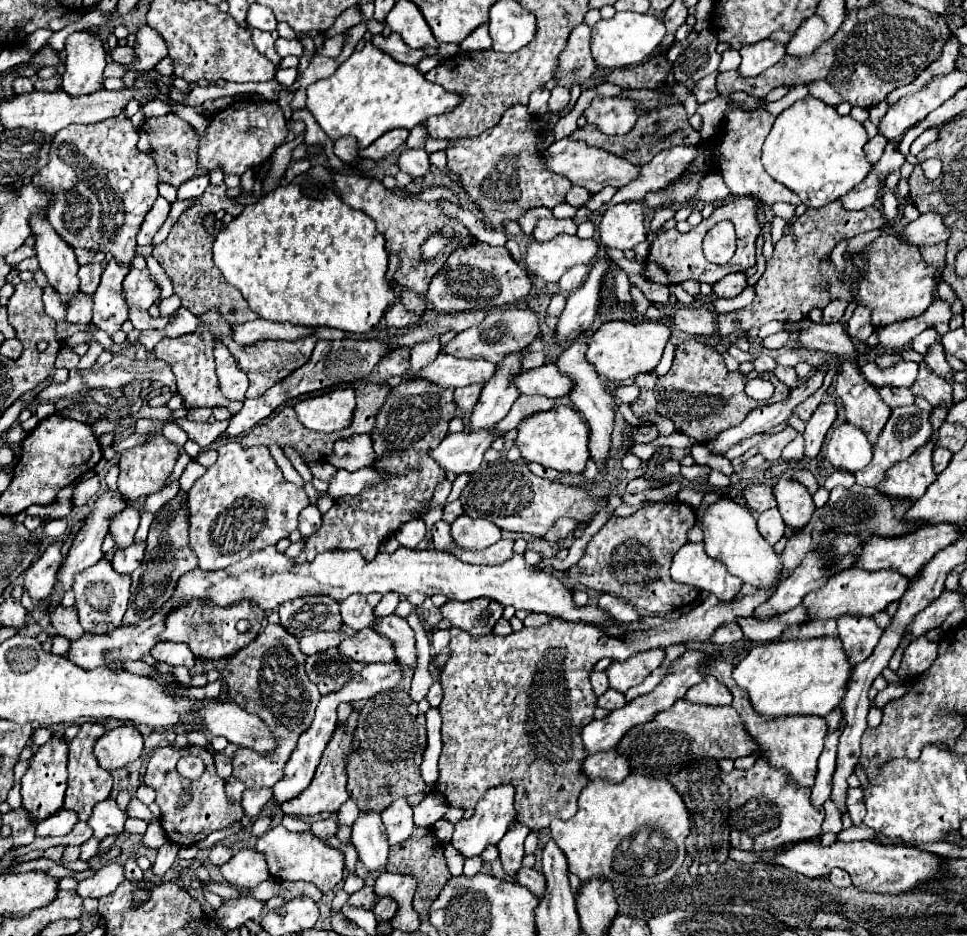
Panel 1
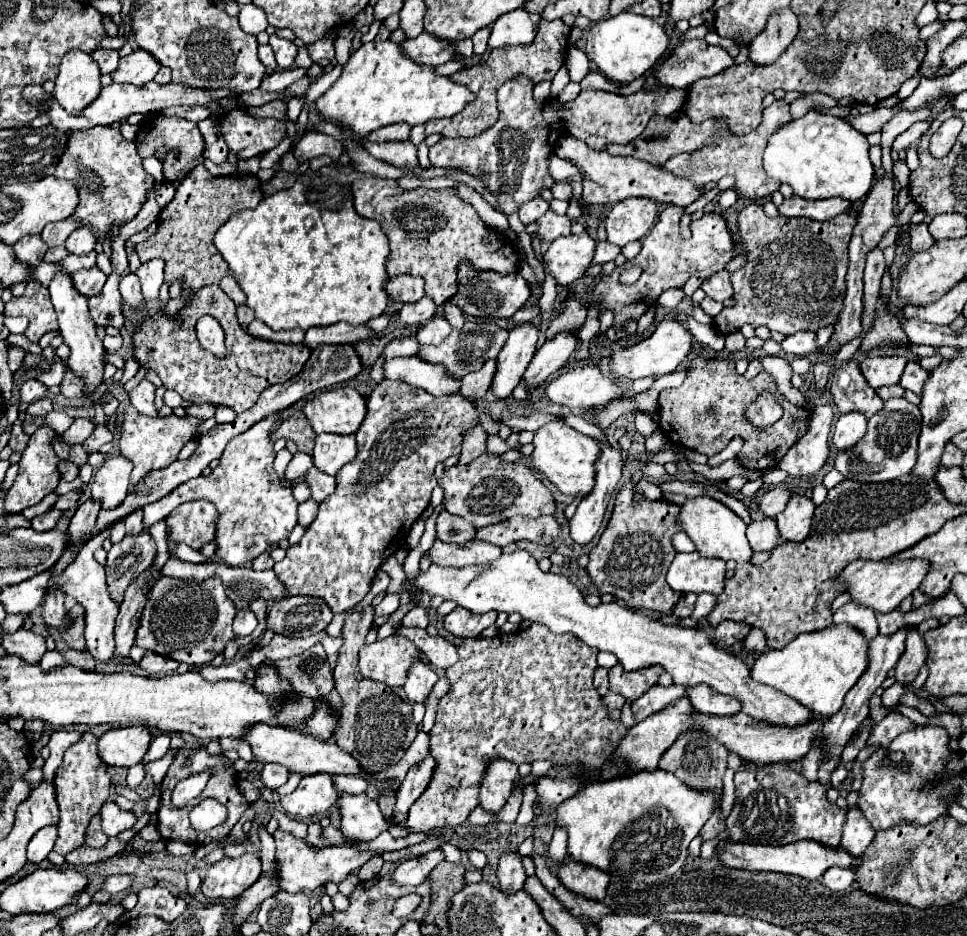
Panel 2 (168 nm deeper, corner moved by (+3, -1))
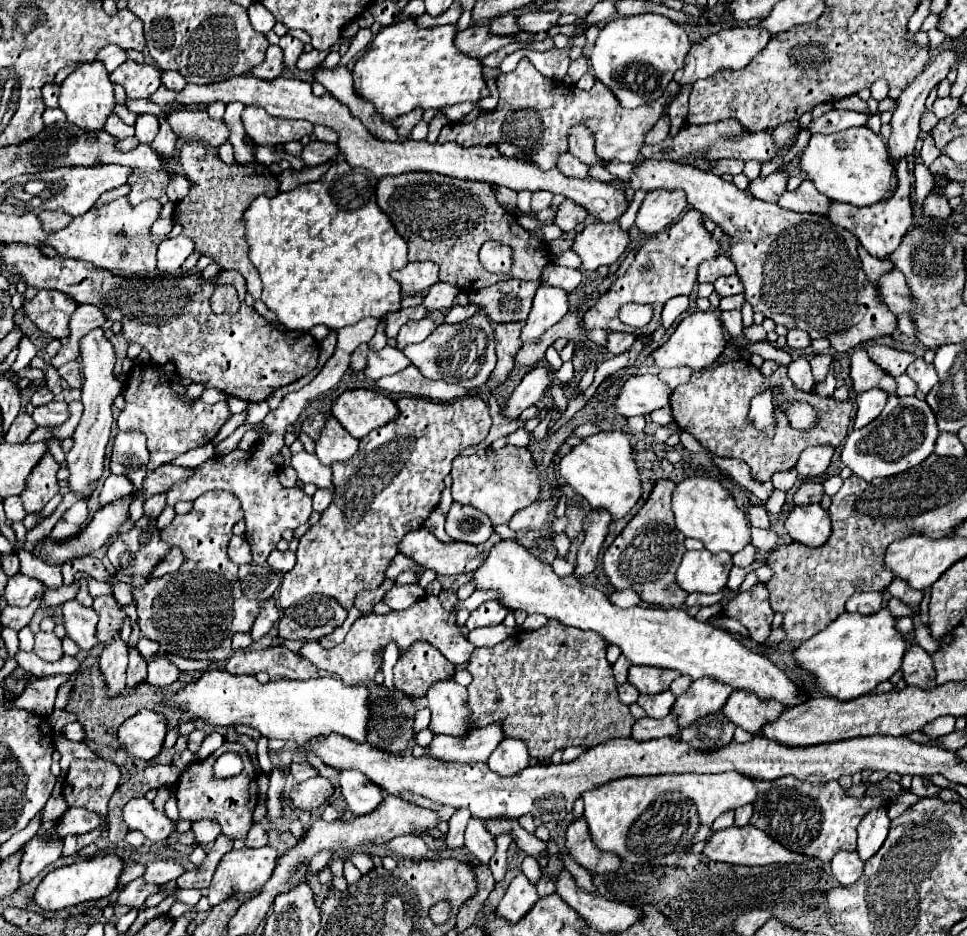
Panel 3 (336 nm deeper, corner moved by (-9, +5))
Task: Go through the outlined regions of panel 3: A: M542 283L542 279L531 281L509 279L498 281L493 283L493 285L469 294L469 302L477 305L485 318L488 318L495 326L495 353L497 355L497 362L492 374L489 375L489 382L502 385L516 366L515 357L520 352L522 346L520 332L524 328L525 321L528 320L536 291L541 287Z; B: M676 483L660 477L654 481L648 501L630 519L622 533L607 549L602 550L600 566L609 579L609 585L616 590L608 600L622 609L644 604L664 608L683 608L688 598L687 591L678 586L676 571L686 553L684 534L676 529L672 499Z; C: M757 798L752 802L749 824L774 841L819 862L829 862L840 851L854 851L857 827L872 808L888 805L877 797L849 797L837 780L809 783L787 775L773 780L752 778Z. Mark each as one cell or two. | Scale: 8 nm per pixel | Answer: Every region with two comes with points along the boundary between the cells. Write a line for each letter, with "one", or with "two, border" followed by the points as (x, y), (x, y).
A: two, border (524, 322), (521, 320), (498, 322), (494, 325)
B: two, border (616, 591), (622, 588), (631, 588), (639, 596), (642, 603)
C: one

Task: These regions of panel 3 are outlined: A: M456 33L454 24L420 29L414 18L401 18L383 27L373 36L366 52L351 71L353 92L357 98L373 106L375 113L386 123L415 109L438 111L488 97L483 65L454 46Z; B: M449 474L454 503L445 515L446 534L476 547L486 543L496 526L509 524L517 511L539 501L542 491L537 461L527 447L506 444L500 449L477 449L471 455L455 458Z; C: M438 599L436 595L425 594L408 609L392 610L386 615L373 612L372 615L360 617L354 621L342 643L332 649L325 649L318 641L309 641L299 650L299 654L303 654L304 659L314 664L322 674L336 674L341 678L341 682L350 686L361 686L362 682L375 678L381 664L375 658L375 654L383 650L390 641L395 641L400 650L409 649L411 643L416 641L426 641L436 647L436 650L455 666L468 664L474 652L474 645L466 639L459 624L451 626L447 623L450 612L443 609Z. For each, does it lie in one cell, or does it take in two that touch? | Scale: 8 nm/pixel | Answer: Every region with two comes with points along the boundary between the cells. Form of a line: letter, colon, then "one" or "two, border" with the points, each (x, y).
A: one
B: two, border (454, 502), (457, 501), (479, 509), (495, 527)
C: one

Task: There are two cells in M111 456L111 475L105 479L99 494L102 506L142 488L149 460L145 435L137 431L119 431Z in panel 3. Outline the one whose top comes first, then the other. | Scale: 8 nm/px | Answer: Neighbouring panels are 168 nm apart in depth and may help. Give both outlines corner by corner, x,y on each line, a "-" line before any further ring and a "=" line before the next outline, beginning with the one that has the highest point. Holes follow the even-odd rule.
137,431
122,432
114,438
111,474
123,475
132,483
135,490
141,489
147,477
149,451
145,435
=
111,474
105,479
103,484
102,491
100,491
99,494
99,503
102,506
107,503
112,503
112,501
116,501
135,491
132,483
129,483
129,480
125,479
123,475

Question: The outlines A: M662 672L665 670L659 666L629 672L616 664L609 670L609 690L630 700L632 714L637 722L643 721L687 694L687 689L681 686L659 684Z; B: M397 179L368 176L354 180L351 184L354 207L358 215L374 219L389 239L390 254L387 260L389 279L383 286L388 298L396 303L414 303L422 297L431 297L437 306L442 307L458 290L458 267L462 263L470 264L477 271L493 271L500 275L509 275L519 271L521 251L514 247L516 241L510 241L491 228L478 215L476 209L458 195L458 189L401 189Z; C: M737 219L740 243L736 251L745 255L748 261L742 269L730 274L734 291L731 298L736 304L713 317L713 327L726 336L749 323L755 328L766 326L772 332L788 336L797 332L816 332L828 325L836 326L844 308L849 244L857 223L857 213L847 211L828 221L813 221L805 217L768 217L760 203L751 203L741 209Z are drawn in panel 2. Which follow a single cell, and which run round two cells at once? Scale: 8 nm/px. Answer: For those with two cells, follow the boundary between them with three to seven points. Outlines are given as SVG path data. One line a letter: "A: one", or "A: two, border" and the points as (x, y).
A: two, border (658, 684), (650, 687), (631, 702)
B: two, border (389, 278), (407, 273), (418, 275), (424, 281), (425, 295)
C: one

